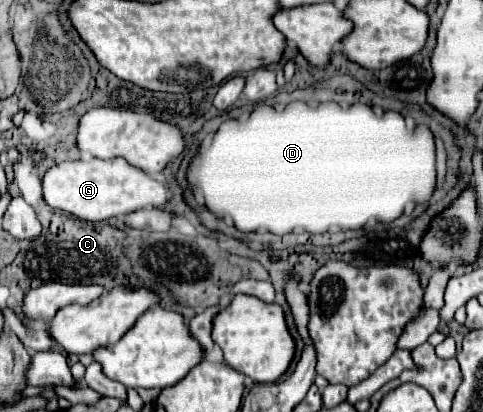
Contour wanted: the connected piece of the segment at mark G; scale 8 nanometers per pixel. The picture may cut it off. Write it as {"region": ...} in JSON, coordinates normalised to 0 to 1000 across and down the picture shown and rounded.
{"region":[[[253,383],[236,388],[157,388],[157,393],[128,393],[108,403],[87,437],[91,485],[108,505],[124,505],[141,519],[161,524],[166,534],[224,534],[244,524],[265,524],[290,505],[306,500],[340,500],[348,490],[348,451],[290,408],[261,398]]]}

